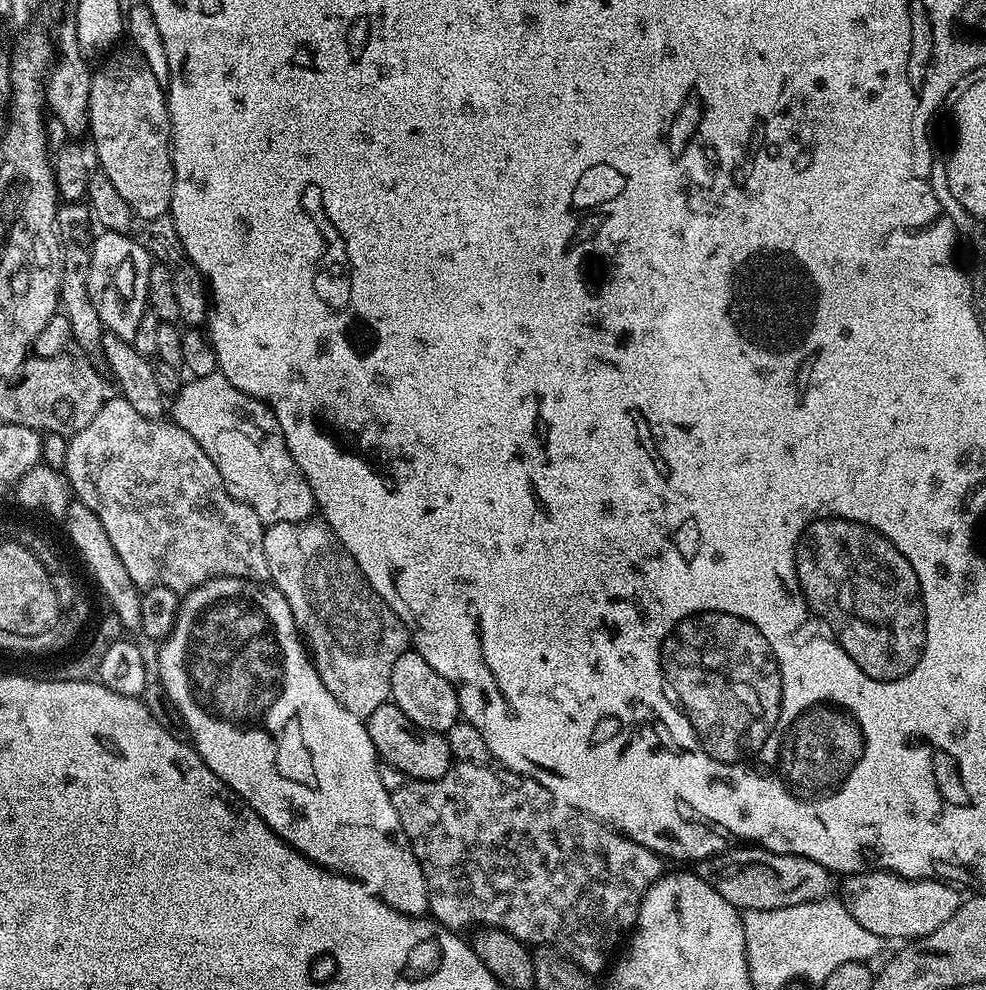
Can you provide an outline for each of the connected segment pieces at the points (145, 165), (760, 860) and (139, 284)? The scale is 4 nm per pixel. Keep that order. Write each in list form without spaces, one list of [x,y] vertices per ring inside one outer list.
[[[129,50],[121,56],[112,56],[99,69],[98,67],[92,73],[92,85],[90,86],[90,102],[88,103],[88,128],[92,136],[91,143],[96,145],[96,158],[99,167],[110,178],[110,182],[114,182],[114,186],[118,190],[118,194],[122,194],[122,198],[126,198],[126,206],[130,206],[133,217],[139,218],[141,221],[150,218],[158,218],[159,216],[169,215],[172,207],[172,191],[174,190],[174,170],[172,169],[172,121],[168,119],[168,101],[166,99],[166,88],[161,80],[154,78],[154,74],[150,70],[150,66],[144,61],[144,57],[135,51]]]
[[[759,846],[734,848],[709,856],[699,865],[698,874],[707,884],[714,886],[714,890],[718,890],[718,894],[722,894],[726,902],[744,912],[813,904],[833,895],[833,873],[818,862],[801,856],[787,856],[781,852],[767,852]]]
[[[101,231],[92,242],[90,274],[88,275],[88,299],[98,310],[98,318],[105,329],[118,338],[132,342],[146,315],[148,283],[154,263],[139,239],[123,232]]]

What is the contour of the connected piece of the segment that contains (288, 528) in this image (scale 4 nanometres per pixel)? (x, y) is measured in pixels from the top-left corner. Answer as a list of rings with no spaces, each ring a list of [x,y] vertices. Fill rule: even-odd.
[[[308,520],[298,522],[278,522],[264,529],[264,549],[268,563],[268,575],[290,606],[296,628],[310,649],[313,664],[316,665],[326,690],[350,710],[359,720],[367,721],[378,706],[389,703],[390,670],[394,662],[410,648],[410,633],[403,622],[394,614],[391,604],[387,604],[375,590],[368,585],[354,558],[336,540],[331,528],[323,523],[312,524]]]

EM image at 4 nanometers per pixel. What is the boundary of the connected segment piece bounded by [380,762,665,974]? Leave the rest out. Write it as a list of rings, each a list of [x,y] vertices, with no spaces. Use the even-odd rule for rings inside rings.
[[[453,763],[452,769],[442,778],[437,780],[402,779],[399,772],[387,766],[381,767],[380,777],[388,791],[392,793],[394,810],[398,810],[398,818],[402,822],[402,830],[408,835],[408,843],[412,846],[412,852],[418,858],[422,866],[422,874],[426,878],[428,887],[428,912],[431,919],[457,934],[463,933],[463,928],[473,930],[485,930],[497,928],[498,930],[518,938],[523,944],[535,946],[535,944],[549,944],[552,948],[561,948],[563,955],[570,958],[581,971],[587,974],[600,972],[604,967],[609,967],[613,959],[612,951],[621,947],[626,934],[631,933],[636,927],[636,919],[640,913],[640,907],[644,901],[644,895],[650,890],[650,886],[659,880],[665,871],[665,861],[656,852],[652,852],[646,846],[629,840],[627,836],[620,835],[614,828],[609,828],[600,820],[587,816],[584,812],[574,810],[574,806],[565,806],[546,790],[531,776],[519,776],[503,766],[497,767],[497,772],[492,773],[488,764],[474,766],[473,764]]]

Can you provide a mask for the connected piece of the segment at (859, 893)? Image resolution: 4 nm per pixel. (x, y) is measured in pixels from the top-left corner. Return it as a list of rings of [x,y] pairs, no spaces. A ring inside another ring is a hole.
[[[873,870],[849,875],[844,884],[842,902],[854,914],[854,919],[866,926],[870,934],[878,934],[881,941],[911,942],[929,936],[938,926],[954,918],[962,896],[951,883],[942,880],[907,880],[892,872]]]

